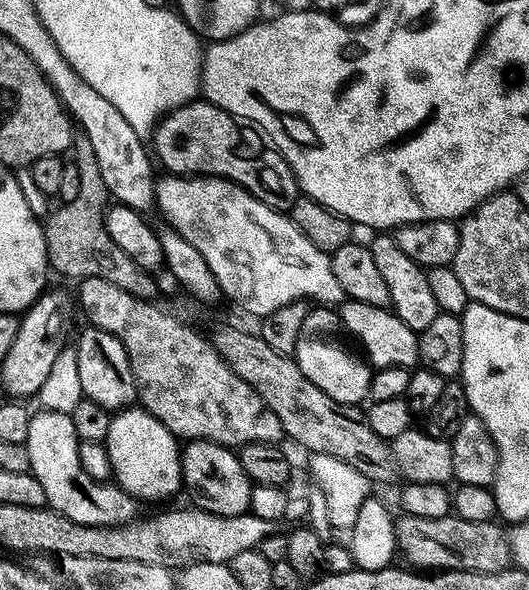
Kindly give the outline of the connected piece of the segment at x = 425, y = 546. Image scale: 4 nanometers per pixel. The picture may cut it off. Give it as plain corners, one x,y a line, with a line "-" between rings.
401,514
396,517
397,548
417,570
504,572
510,567
513,551
509,549
506,529
500,526
493,520
467,522
467,518
459,518
456,514
443,518
415,518

